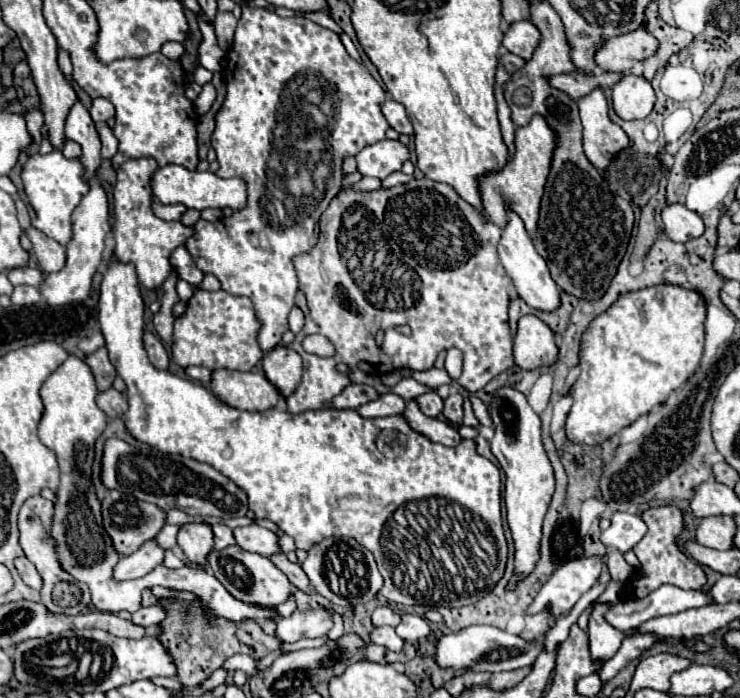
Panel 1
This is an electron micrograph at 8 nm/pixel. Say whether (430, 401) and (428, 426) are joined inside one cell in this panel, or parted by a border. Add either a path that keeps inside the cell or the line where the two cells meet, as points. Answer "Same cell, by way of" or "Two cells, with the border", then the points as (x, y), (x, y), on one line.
Two cells, with the border (413, 399), (419, 405), (419, 410), (421, 410), (423, 414), (426, 414), (427, 416), (433, 418), (441, 417)

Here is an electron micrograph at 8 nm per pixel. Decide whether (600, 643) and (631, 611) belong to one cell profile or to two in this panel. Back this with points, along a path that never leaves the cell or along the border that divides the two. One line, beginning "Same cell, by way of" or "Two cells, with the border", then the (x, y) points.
Two cells, with the border (614, 603), (614, 606), (611, 606), (605, 614), (605, 618), (613, 628), (624, 633)

